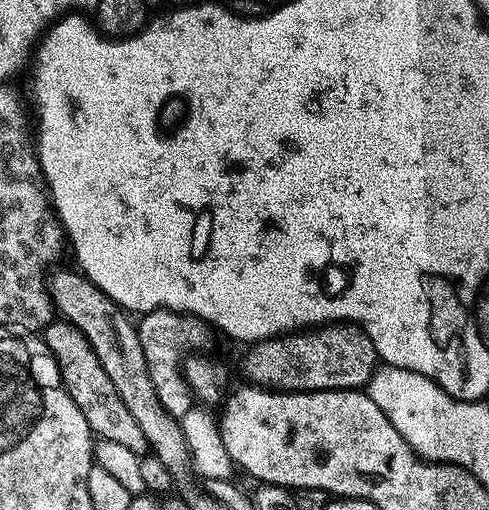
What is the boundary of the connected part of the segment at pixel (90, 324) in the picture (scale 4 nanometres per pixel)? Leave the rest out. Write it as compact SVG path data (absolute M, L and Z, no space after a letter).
M61 269L53 274L50 272L45 286L56 314L68 324L77 327L93 347L101 367L109 375L113 387L117 387L121 403L125 403L129 415L137 419L137 427L141 427L141 432L145 434L150 452L161 459L161 463L165 463L165 467L169 467L176 478L183 479L189 473L188 466L191 463L191 452L187 450L183 426L176 418L167 416L157 399L134 322L130 322L127 319L128 314L78 270Z

